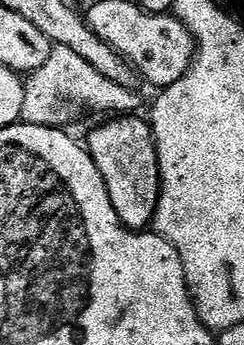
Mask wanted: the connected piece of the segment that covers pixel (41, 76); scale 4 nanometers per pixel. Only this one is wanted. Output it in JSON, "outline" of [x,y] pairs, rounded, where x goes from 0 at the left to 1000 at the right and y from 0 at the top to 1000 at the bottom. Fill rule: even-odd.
{"outline":[[[225,128],[189,180],[102,229],[82,348],[123,362],[262,371],[336,313],[496,336],[570,328],[586,301],[590,290],[557,261],[455,238],[303,145]]]}

